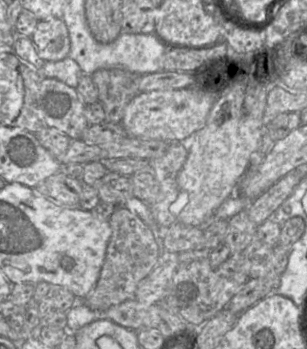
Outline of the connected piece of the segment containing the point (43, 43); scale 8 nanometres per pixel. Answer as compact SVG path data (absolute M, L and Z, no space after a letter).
M60 18L39 21L31 40L38 56L46 62L61 61L69 55L69 33Z

